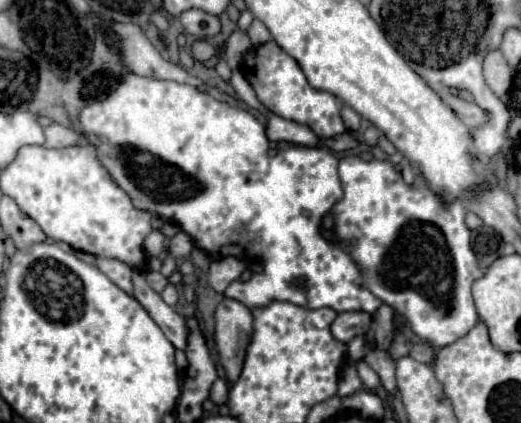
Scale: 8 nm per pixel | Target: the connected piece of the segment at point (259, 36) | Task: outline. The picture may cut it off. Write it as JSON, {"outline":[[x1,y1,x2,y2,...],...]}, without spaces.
{"outline":[[254,17,252,25,248,29,248,36,253,46,258,46,258,43,264,43,264,41,274,41,268,27,256,17]]}

